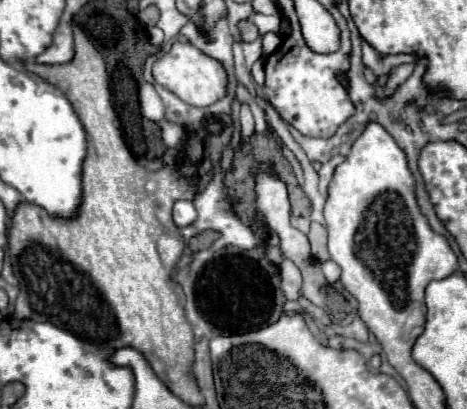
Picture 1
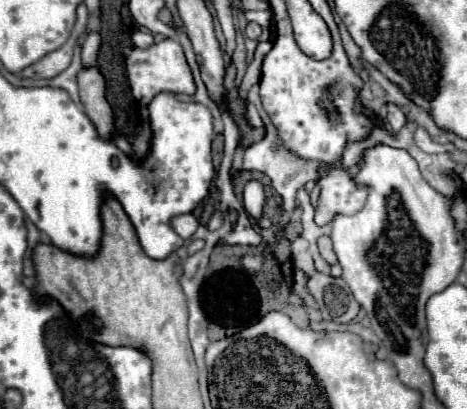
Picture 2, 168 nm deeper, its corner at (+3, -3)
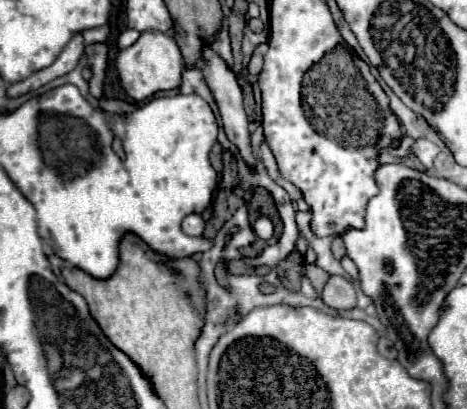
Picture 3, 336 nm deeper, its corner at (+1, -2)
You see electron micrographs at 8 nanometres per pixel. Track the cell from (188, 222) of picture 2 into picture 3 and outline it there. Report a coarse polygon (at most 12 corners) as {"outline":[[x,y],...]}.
{"outline":[[189,214],[183,220],[183,232],[187,236],[203,234],[203,218]]}

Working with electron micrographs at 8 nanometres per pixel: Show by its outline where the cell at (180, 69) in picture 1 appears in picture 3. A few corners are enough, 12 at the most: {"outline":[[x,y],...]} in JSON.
{"outline":[[163,32],[141,34],[115,66],[137,102],[181,86],[183,56]]}

